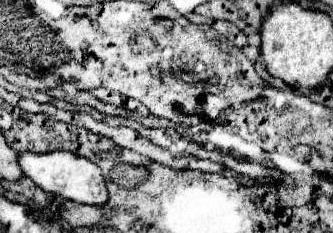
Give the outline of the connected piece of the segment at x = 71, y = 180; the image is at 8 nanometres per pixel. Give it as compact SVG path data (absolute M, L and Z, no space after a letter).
M55 150L55 152L17 152L17 162L27 178L31 178L39 188L59 194L67 200L79 202L79 204L105 204L109 194L101 176L101 170L91 160L77 156L67 150Z

